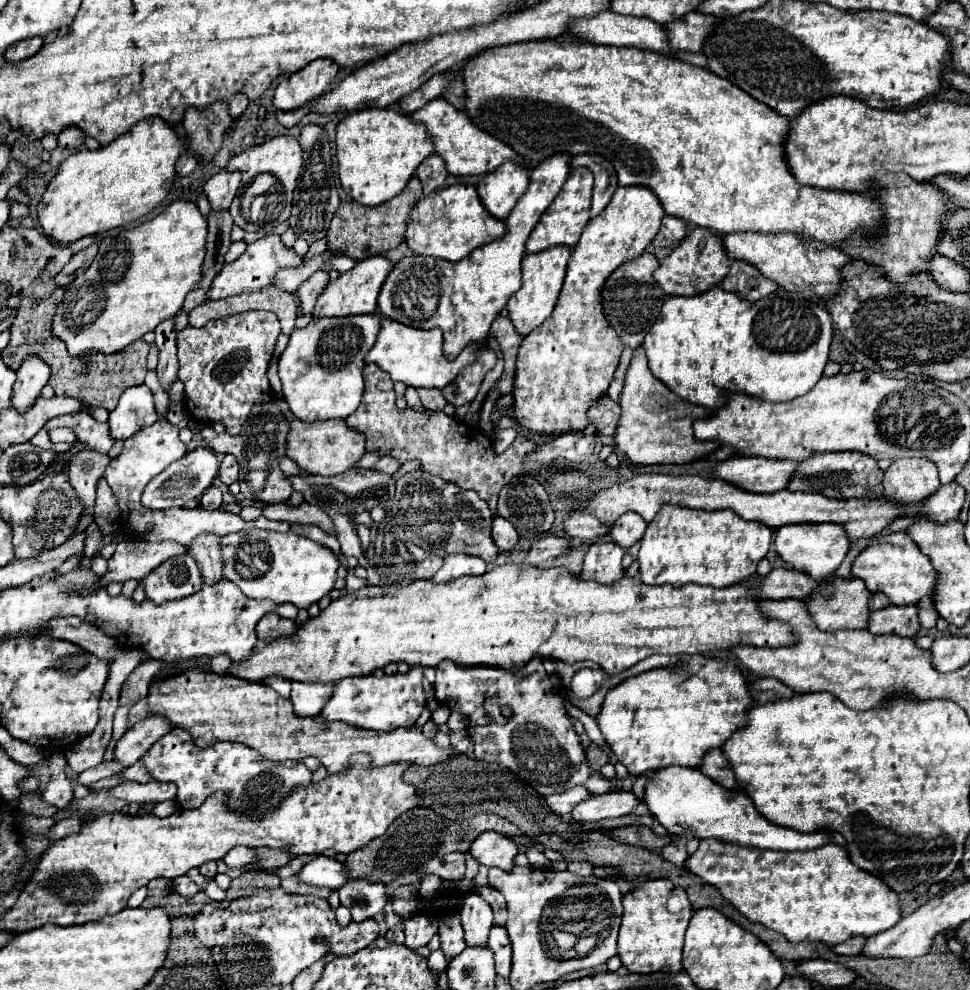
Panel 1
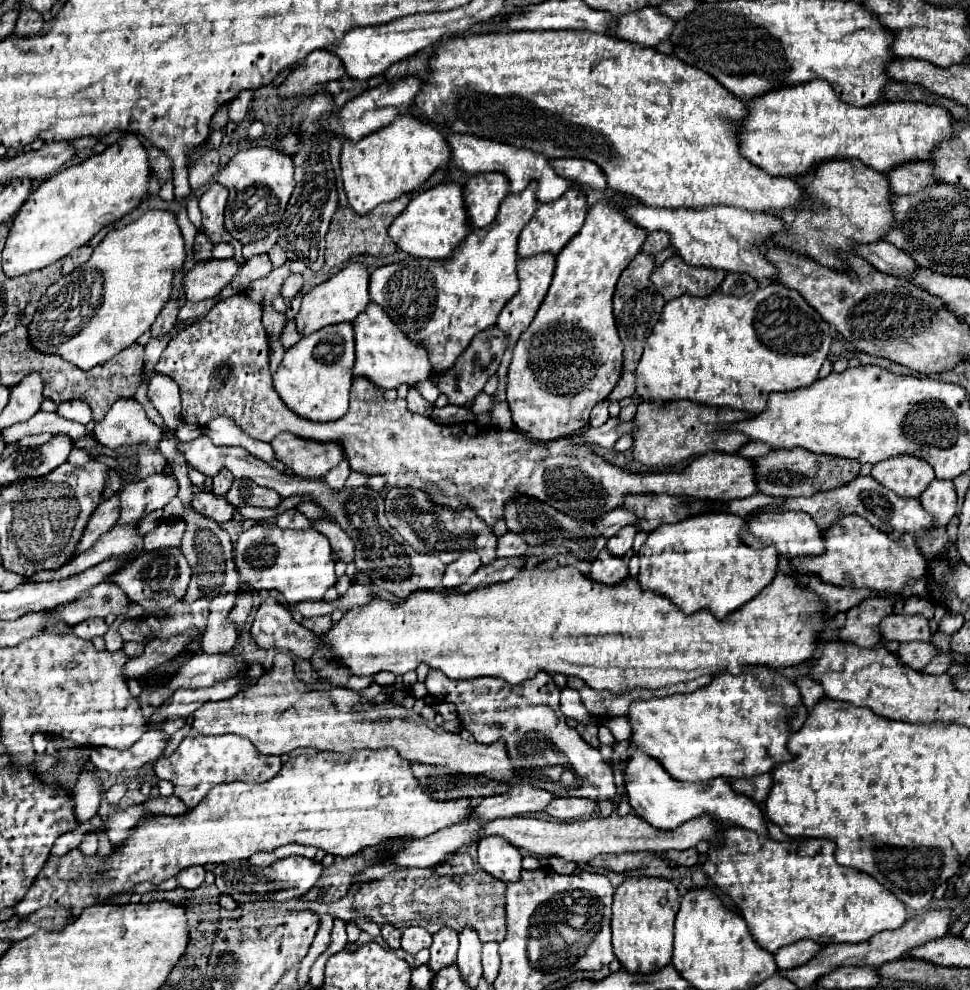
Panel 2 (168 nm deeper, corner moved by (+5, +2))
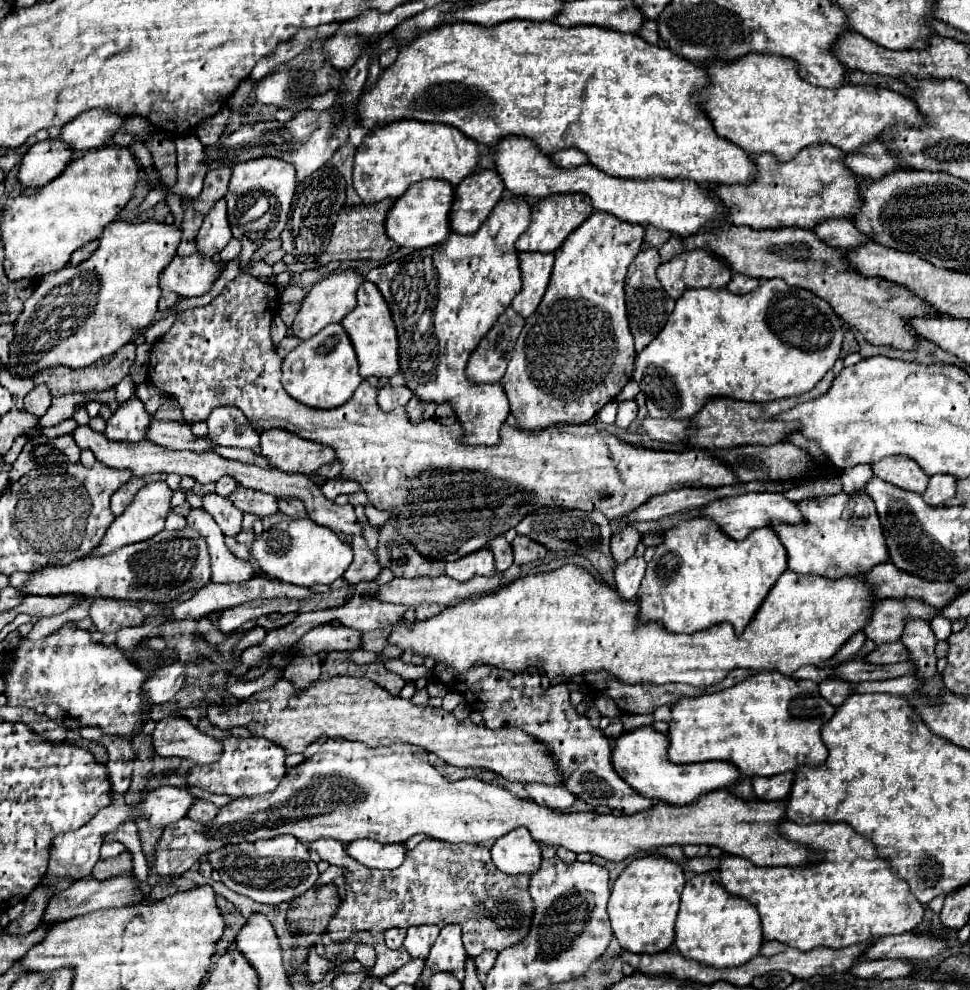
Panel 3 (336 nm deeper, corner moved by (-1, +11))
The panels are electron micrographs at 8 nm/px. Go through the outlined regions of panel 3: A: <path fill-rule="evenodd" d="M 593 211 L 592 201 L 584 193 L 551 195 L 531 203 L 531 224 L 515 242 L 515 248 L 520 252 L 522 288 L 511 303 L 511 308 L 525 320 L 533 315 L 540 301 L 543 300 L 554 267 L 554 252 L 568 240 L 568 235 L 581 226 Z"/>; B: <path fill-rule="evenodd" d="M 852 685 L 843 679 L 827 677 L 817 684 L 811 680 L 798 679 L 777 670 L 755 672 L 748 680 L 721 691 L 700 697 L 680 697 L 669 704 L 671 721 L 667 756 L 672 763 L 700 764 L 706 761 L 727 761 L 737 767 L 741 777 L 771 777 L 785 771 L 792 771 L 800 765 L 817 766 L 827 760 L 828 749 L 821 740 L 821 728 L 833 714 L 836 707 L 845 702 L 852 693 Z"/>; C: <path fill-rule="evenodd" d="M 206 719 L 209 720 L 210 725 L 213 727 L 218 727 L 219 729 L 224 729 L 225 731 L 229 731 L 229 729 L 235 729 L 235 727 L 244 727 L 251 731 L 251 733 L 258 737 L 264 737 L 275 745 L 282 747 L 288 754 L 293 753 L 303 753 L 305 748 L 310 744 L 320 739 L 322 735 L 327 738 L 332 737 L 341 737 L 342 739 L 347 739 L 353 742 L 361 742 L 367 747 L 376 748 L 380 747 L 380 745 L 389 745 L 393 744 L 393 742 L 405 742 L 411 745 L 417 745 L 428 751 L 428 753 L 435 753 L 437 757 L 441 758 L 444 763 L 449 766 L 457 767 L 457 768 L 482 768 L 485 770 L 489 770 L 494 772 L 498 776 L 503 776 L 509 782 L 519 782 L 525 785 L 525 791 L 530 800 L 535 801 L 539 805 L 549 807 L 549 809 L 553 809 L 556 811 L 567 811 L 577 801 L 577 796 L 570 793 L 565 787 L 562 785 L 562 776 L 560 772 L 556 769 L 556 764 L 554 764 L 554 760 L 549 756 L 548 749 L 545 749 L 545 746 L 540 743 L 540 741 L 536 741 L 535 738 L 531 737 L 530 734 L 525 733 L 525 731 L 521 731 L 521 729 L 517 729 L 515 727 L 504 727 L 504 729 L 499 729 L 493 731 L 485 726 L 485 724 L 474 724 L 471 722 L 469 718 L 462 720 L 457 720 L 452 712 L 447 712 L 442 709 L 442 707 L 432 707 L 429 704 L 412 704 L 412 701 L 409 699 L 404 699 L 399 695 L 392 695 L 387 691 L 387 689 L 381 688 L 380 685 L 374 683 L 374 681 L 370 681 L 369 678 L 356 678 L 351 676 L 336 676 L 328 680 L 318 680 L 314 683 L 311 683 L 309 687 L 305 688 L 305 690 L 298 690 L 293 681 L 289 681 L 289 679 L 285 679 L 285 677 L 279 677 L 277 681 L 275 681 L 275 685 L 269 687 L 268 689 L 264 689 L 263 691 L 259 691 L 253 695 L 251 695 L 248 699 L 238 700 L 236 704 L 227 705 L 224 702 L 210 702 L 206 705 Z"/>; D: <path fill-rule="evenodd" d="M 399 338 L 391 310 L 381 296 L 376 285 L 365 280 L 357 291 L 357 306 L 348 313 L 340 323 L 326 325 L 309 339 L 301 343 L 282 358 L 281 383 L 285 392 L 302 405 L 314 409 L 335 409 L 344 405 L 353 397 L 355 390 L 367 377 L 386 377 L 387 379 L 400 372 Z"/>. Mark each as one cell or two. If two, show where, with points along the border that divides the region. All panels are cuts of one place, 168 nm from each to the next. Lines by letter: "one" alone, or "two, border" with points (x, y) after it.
A: two, border (520, 252), (537, 251), (553, 252)
B: two, border (818, 684), (820, 694), (835, 707)
C: two, border (524, 784), (527, 782), (550, 785), (561, 784)
D: two, border (340, 323), (354, 349), (357, 372), (364, 379)

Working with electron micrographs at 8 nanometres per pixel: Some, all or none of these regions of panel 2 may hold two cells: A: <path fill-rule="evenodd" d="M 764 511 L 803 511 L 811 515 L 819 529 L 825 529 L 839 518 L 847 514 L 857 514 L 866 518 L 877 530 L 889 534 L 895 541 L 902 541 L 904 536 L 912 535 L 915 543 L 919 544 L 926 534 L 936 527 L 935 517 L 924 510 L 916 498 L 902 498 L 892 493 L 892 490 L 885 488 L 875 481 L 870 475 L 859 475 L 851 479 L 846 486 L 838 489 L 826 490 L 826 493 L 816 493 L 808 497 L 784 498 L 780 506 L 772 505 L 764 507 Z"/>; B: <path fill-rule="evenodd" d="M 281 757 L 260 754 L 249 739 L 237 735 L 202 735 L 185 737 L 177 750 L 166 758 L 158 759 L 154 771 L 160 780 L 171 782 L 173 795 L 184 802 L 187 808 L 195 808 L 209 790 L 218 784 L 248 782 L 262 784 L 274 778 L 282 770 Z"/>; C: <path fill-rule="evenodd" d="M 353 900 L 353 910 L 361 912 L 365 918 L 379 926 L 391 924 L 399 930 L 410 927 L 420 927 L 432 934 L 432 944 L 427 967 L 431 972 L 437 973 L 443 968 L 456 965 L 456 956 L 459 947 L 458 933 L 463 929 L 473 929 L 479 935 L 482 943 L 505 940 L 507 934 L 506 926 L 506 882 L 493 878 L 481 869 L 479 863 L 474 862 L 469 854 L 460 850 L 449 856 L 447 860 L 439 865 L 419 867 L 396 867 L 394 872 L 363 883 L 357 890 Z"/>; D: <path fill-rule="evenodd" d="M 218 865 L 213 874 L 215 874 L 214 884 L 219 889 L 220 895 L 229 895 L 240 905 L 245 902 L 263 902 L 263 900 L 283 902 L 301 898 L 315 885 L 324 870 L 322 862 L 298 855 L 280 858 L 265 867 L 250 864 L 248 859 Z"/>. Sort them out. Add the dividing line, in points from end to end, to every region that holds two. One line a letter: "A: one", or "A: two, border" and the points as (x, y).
A: one
B: one
C: two, border (457, 933), (451, 927), (444, 926), (432, 935)
D: one

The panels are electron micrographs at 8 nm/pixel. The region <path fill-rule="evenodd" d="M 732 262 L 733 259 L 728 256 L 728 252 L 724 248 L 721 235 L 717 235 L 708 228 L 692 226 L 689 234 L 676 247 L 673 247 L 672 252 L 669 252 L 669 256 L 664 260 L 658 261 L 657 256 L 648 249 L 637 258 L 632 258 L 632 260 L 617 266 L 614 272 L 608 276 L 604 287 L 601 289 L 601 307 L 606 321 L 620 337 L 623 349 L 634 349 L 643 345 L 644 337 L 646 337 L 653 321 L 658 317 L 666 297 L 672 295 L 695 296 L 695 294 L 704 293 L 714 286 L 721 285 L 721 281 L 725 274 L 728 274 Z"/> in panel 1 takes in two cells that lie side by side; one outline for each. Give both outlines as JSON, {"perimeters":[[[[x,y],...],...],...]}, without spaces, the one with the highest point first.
{"perimeters":[[[[692,226],[672,252],[664,260],[659,261],[659,268],[654,271],[654,280],[665,295],[695,296],[704,293],[714,286],[721,285],[725,274],[728,274],[733,259],[724,248],[723,237],[704,227]]],[[[648,249],[637,258],[632,258],[617,266],[601,289],[601,307],[604,317],[608,324],[616,330],[623,349],[634,349],[643,345],[648,329],[658,317],[660,309],[666,301],[667,295],[653,277],[657,268],[659,268],[657,256]]]]}

